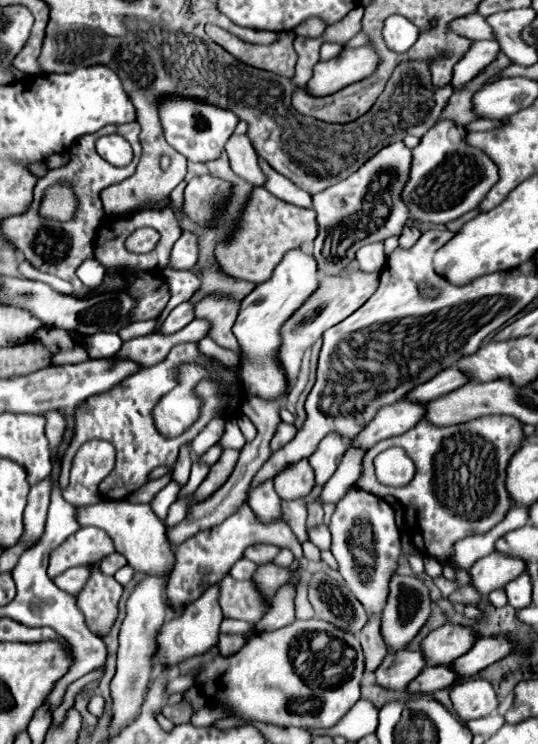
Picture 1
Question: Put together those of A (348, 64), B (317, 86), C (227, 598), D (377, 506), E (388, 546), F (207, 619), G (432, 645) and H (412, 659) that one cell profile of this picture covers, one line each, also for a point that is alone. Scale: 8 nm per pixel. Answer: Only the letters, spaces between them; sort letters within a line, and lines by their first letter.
A B
C
D E
F
G
H

